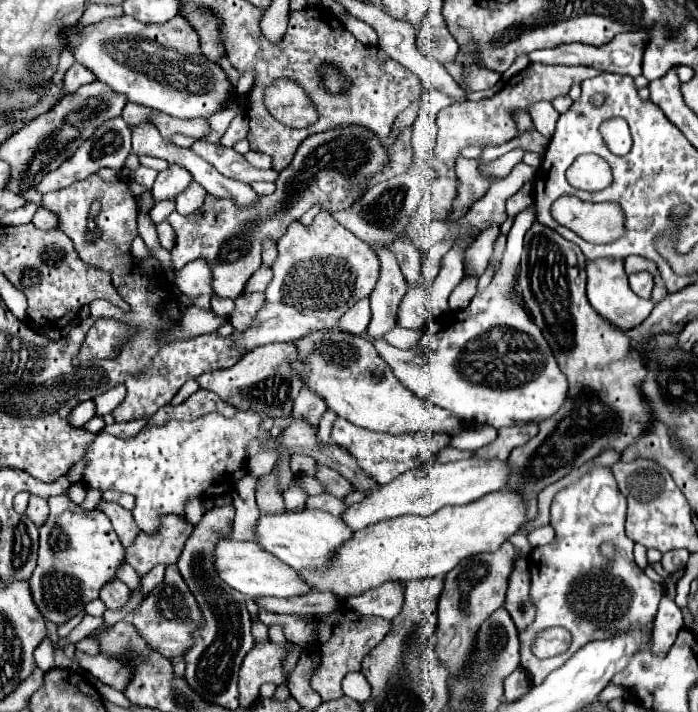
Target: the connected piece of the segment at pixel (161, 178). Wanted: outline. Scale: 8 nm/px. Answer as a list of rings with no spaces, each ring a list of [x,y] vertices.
[[[170,165],[166,171],[158,173],[158,177],[156,177],[156,185],[152,187],[154,203],[178,197],[188,187],[190,181],[192,181],[192,175],[184,167]]]

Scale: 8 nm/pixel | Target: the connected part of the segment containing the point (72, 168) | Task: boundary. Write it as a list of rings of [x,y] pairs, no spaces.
[[[114,117],[114,119],[108,119],[106,123],[102,123],[92,135],[90,139],[86,139],[78,151],[66,159],[56,171],[48,173],[40,183],[38,183],[38,191],[42,193],[48,193],[48,191],[56,191],[56,189],[62,189],[62,187],[68,187],[70,183],[76,183],[76,181],[82,181],[94,173],[98,173],[102,167],[108,167],[108,169],[116,169],[120,171],[124,167],[124,161],[126,157],[130,155],[130,129],[128,125],[124,123],[122,117]]]

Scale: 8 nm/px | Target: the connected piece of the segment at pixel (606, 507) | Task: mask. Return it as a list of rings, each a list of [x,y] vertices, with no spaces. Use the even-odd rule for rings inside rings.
[[[596,467],[584,475],[578,483],[562,489],[550,509],[550,525],[556,531],[552,543],[532,549],[528,557],[528,569],[532,577],[532,599],[538,605],[538,617],[520,635],[522,667],[528,671],[534,685],[542,683],[546,675],[562,667],[574,651],[584,647],[588,641],[606,639],[610,635],[622,633],[630,623],[652,621],[654,611],[650,611],[650,597],[662,597],[664,589],[654,583],[644,571],[634,563],[632,547],[634,541],[624,535],[626,521],[626,497],[618,491],[614,477],[608,467]],[[604,541],[616,545],[614,563],[606,563],[598,547]],[[550,627],[564,627],[572,633],[572,643],[568,651],[558,657],[538,659],[532,655],[532,639]]]

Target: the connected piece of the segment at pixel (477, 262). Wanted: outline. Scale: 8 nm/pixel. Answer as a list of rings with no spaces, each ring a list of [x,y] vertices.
[[[490,225],[484,233],[478,235],[478,239],[472,245],[472,253],[468,253],[468,265],[466,265],[466,273],[464,279],[480,279],[480,275],[486,271],[488,267],[488,259],[492,255],[492,245],[494,239],[498,237],[498,227]]]

